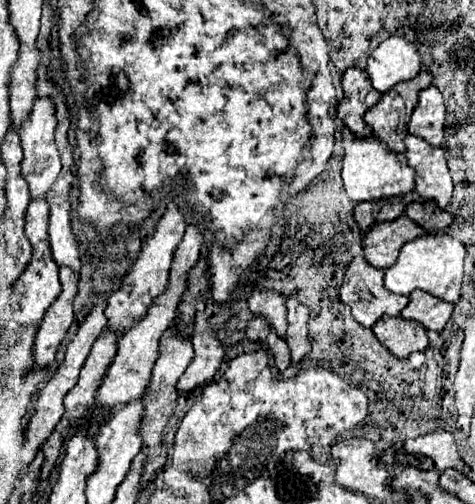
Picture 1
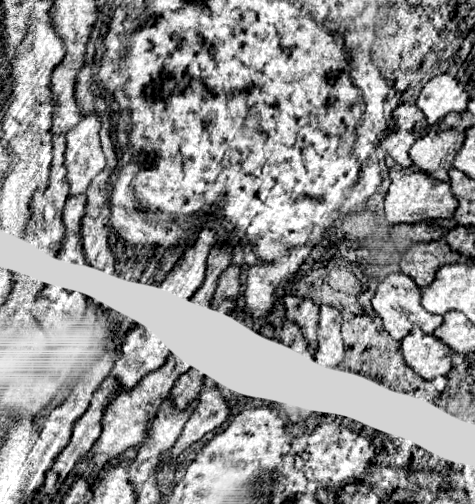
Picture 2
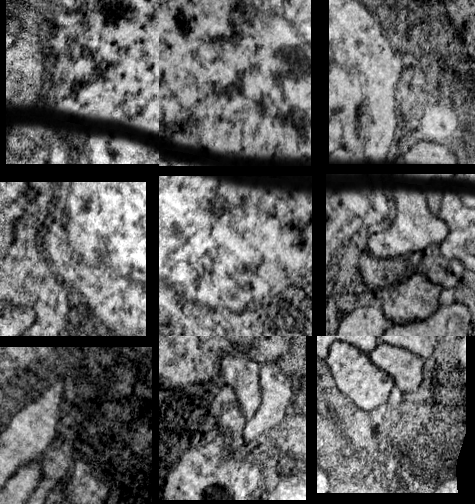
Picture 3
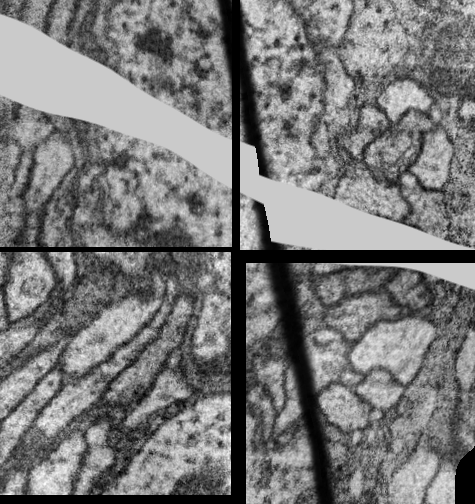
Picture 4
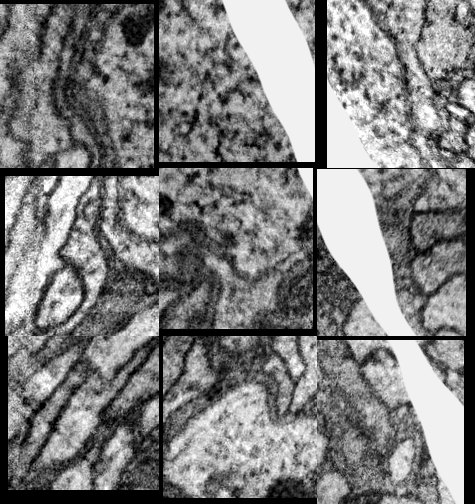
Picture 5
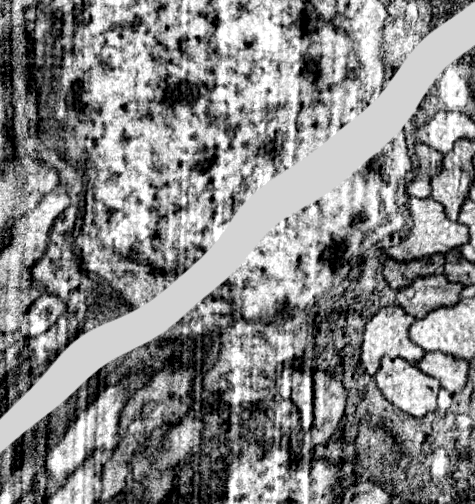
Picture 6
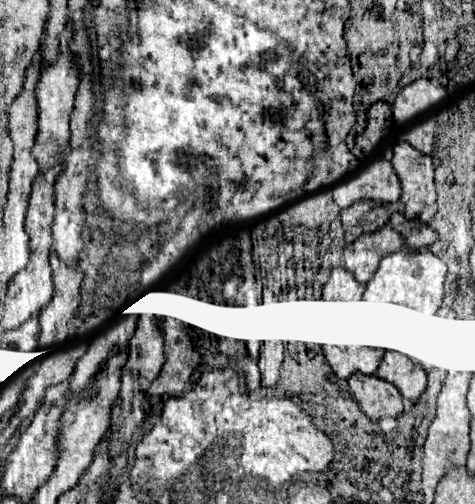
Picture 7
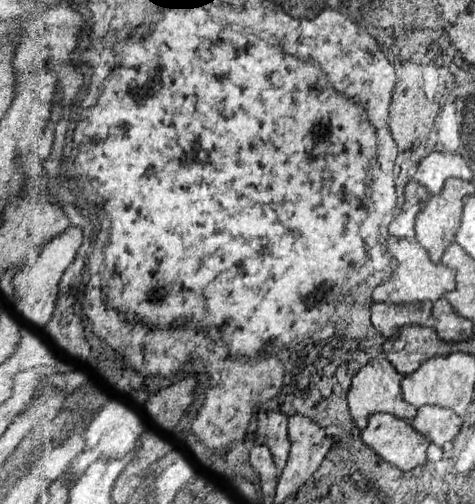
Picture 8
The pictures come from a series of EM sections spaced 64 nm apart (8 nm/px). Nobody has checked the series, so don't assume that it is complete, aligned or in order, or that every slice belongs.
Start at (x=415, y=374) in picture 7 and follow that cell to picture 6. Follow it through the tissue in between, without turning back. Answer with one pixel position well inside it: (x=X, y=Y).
(x=451, y=372)

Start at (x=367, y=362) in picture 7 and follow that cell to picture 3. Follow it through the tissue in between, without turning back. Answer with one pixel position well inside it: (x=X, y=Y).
(x=362, y=334)

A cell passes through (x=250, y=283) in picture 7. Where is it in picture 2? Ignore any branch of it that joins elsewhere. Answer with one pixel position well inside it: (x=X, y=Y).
(x=304, y=312)

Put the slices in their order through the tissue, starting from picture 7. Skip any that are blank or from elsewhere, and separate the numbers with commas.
7, 1, 2, 4, 5, 8, 6, 3

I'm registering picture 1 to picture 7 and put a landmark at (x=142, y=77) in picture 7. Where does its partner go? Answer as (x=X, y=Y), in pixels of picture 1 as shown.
(x=122, y=81)

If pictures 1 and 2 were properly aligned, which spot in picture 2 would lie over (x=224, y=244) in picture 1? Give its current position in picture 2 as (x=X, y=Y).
(x=263, y=249)

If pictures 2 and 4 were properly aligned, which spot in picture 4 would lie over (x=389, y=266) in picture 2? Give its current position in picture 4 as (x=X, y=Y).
(x=312, y=322)

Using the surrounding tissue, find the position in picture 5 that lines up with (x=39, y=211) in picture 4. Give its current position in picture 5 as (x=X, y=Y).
(x=72, y=213)

